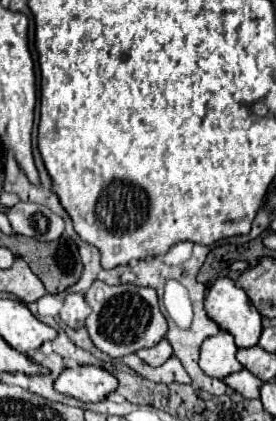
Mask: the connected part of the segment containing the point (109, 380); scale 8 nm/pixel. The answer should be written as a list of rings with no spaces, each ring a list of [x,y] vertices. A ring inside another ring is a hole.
[[[83,365],[65,369],[55,381],[55,389],[63,395],[71,395],[85,403],[99,403],[117,389],[117,379],[103,367]]]

